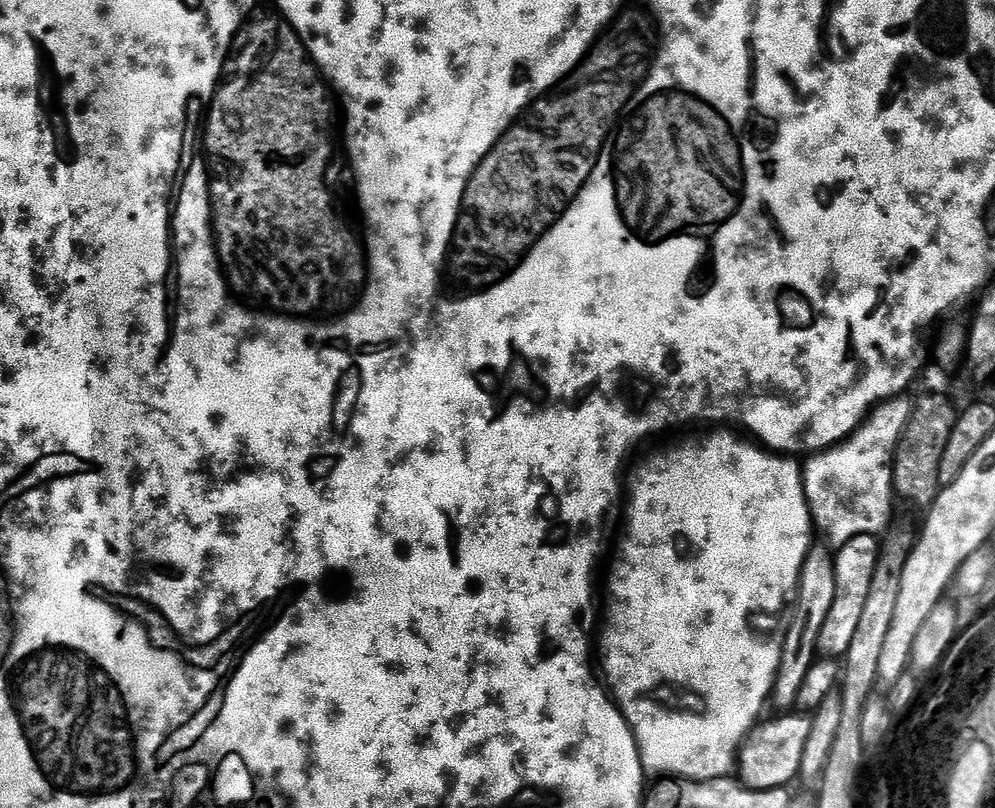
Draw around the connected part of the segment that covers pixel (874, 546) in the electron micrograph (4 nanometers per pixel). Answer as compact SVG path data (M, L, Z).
M858 535L837 549L833 557L835 570L835 598L831 602L831 610L820 631L817 649L826 656L838 658L848 652L854 633L858 630L859 619L862 618L863 607L873 581L873 570L877 566L880 542L876 536Z

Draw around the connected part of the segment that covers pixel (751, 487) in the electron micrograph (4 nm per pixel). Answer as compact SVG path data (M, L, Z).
M729 431L713 432L716 432L713 436L708 436L697 444L680 444L677 448L654 457L649 464L644 464L637 470L636 477L632 480L632 493L629 496L627 493L626 496L628 525L624 528L624 541L620 544L620 561L613 566L612 573L608 576L608 617L605 620L603 617L602 627L598 632L598 656L599 659L600 656L604 659L603 679L610 689L611 699L616 701L616 707L620 709L634 734L645 773L660 772L656 774L664 778L679 778L684 782L723 780L726 776L723 768L737 767L741 745L756 728L764 704L766 708L769 703L772 682L780 664L777 637L775 640L762 629L755 628L756 619L768 620L780 611L785 611L796 585L800 583L800 571L804 569L804 559L810 554L811 548L808 547L812 544L812 536L814 537L814 525L804 498L801 465L796 465L792 461L795 459L785 455L771 454L747 439L744 441L730 436L726 433Z

